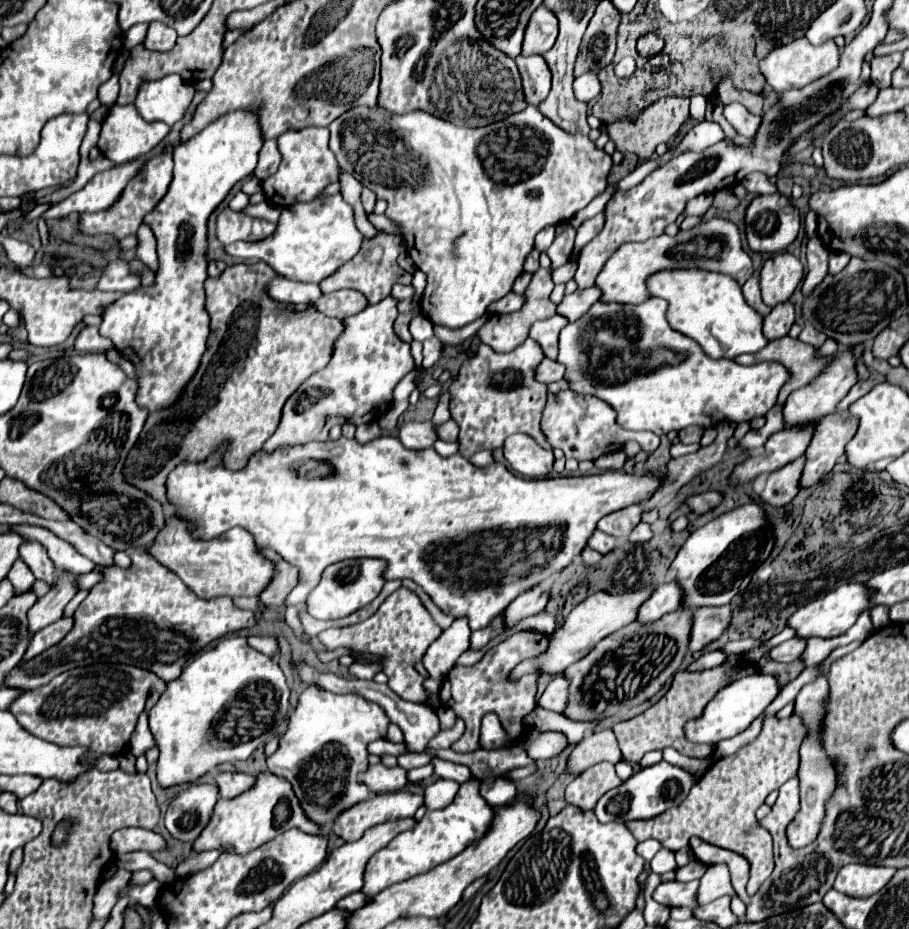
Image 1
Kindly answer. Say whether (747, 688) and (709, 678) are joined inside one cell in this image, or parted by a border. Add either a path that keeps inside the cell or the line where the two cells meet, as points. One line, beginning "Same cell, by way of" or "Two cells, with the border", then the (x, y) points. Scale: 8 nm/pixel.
Two cells, with the border (715, 746), (709, 743), (691, 742), (685, 734), (686, 723), (699, 719), (706, 705), (714, 698), (718, 691), (740, 679), (748, 678), (759, 672)

